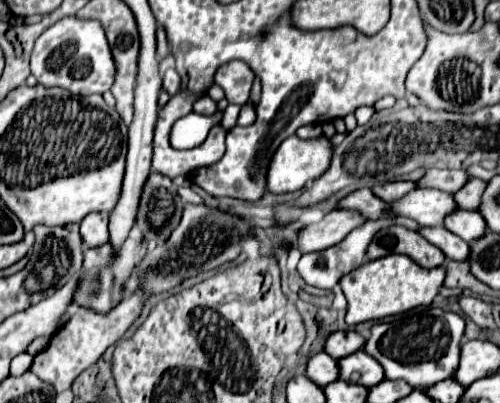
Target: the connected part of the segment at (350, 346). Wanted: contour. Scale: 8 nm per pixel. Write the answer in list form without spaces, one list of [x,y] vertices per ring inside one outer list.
[[[336,332],[326,340],[326,354],[340,360],[344,358],[344,354],[354,354],[356,350],[364,348],[364,342],[366,338],[362,338],[358,332]]]

